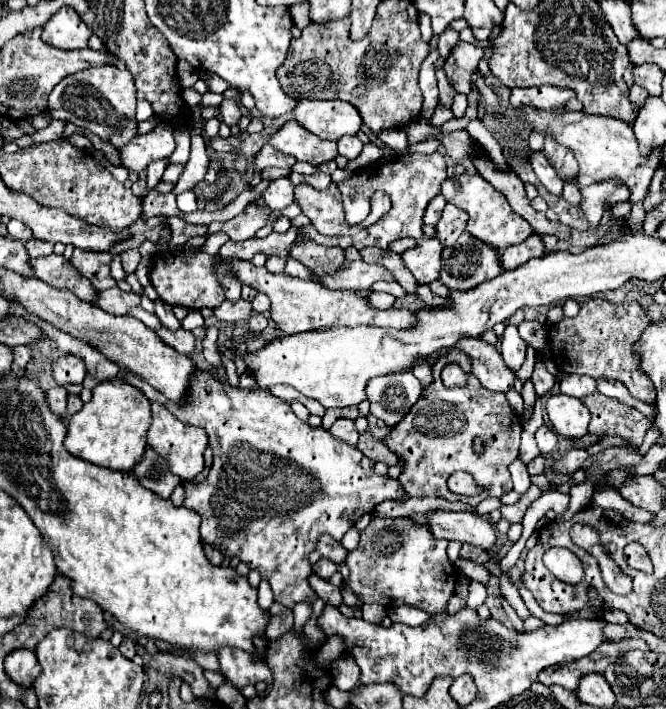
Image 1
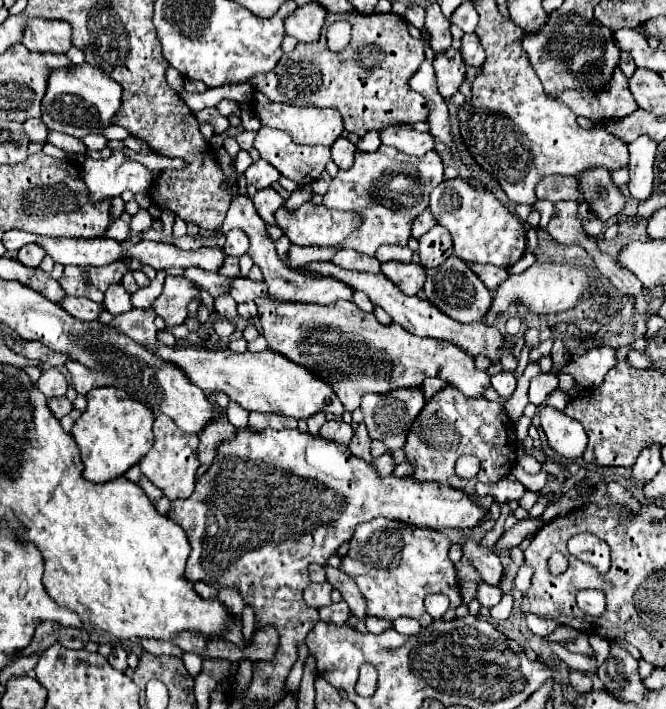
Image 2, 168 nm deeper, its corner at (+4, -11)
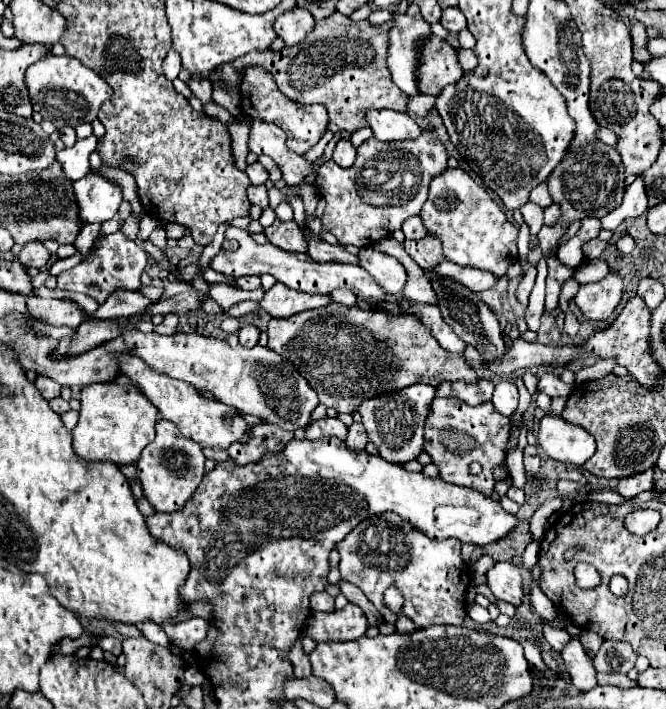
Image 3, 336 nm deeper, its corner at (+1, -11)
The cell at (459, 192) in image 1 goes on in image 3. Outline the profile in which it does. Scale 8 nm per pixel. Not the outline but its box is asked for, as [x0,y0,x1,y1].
[421,167,519,277]

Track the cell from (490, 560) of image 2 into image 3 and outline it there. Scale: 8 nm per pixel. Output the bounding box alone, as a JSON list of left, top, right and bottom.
[487,561,523,605]

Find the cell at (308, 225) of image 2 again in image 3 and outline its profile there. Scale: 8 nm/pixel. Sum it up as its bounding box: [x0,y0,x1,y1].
[265,219,307,253]

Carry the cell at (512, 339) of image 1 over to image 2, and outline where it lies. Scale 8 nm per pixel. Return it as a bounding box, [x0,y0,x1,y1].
[492,371,516,401]

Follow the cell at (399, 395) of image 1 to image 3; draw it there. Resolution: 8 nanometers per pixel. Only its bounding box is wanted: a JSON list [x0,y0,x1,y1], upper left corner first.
[359,383,435,463]

